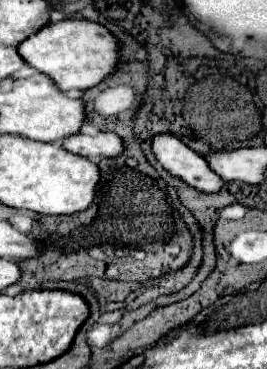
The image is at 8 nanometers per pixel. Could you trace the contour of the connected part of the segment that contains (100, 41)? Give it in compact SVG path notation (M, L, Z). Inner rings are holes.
M64 19L50 23L48 27L40 29L36 35L20 43L18 53L28 65L52 77L62 91L92 89L102 83L104 77L116 73L116 69L120 67L120 39L104 25L88 19Z

